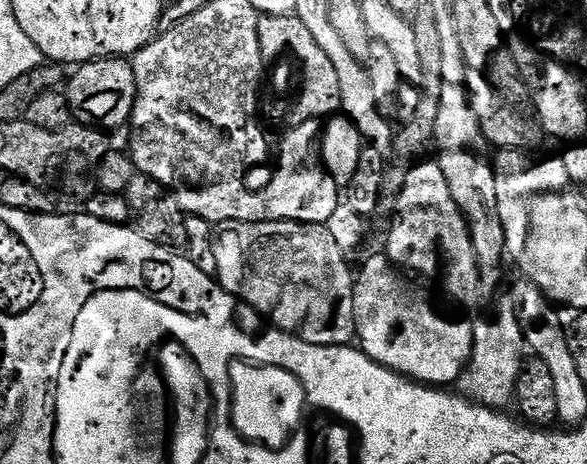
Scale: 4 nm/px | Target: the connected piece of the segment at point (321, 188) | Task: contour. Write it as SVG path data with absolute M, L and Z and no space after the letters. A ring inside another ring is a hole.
M319 120L302 123L296 128L289 128L284 134L284 142L280 145L280 158L276 161L276 170L268 181L268 186L262 189L262 196L270 201L270 207L262 214L266 221L291 221L301 225L327 226L328 220L335 209L342 205L342 193L336 180L328 174L324 168L324 162L320 155L320 143L322 140L322 125Z

